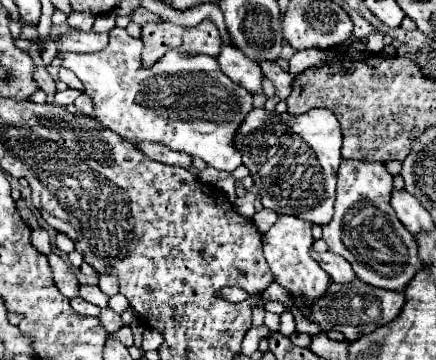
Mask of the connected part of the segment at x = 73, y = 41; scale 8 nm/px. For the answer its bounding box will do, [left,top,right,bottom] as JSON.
[54,29,108,53]

